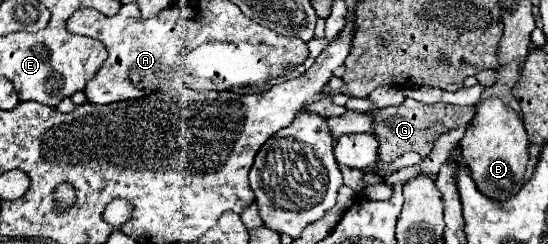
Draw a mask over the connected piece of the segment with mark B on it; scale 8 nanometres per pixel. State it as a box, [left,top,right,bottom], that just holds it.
[459,98,529,202]

